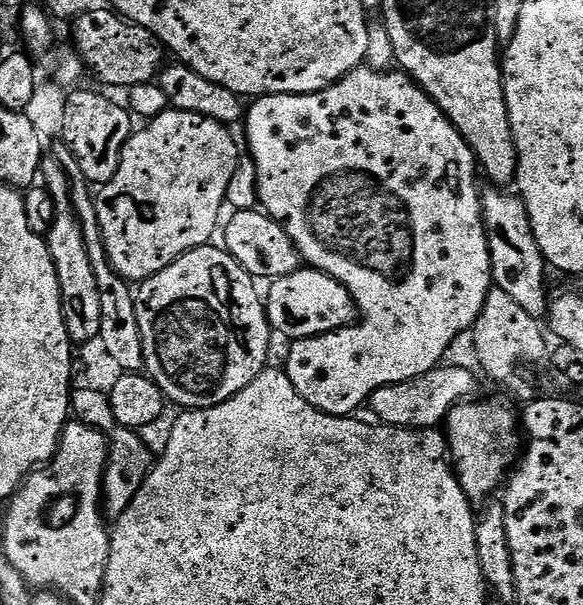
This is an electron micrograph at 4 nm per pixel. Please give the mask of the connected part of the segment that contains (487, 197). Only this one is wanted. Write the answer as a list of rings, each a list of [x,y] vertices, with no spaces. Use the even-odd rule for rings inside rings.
[[[502,188],[486,189],[481,191],[482,218],[486,222],[494,286],[508,292],[526,313],[541,321],[547,317],[550,305],[550,297],[546,292],[548,263],[540,252],[540,244],[536,244],[526,205],[517,193],[507,192]]]

